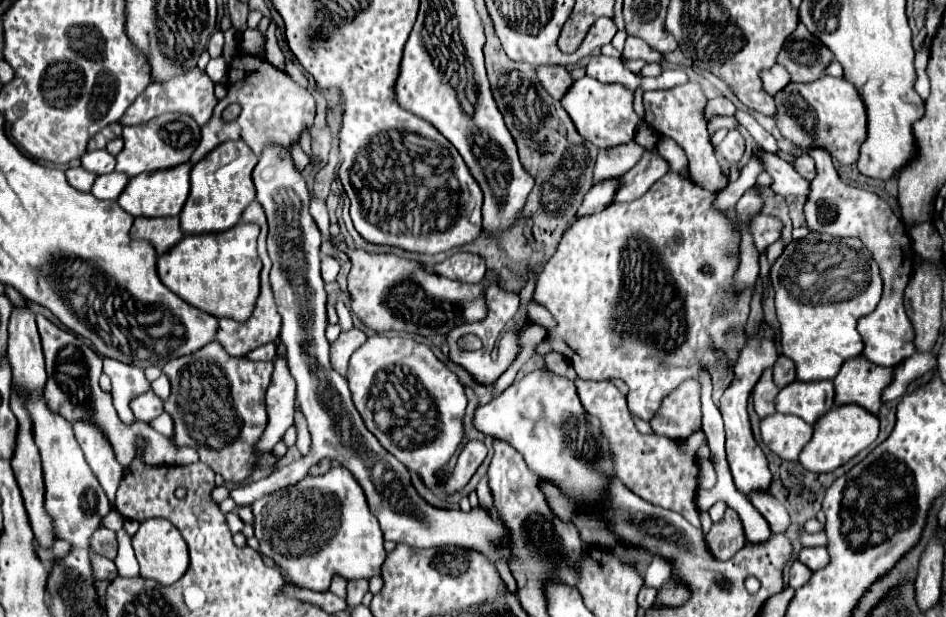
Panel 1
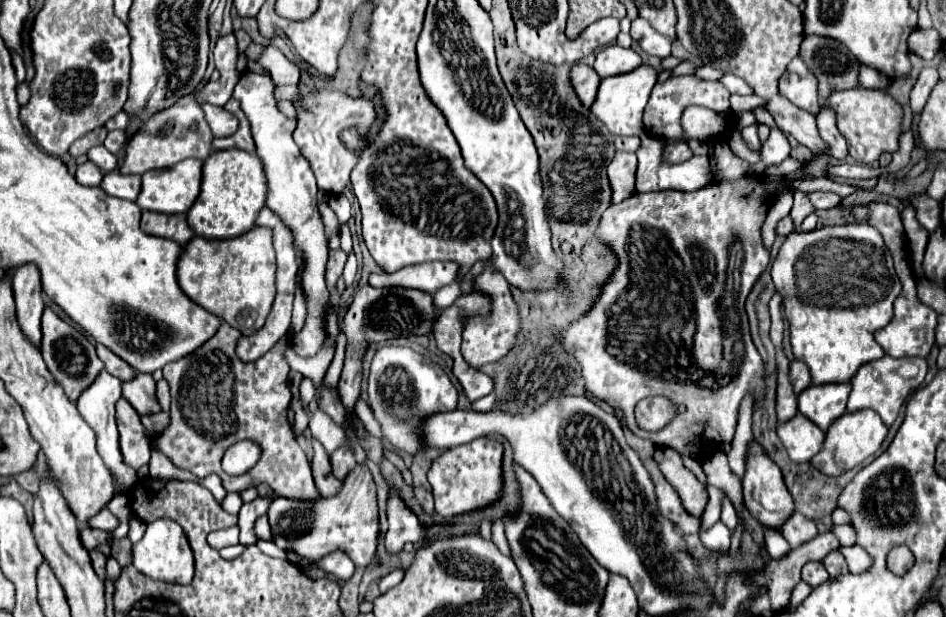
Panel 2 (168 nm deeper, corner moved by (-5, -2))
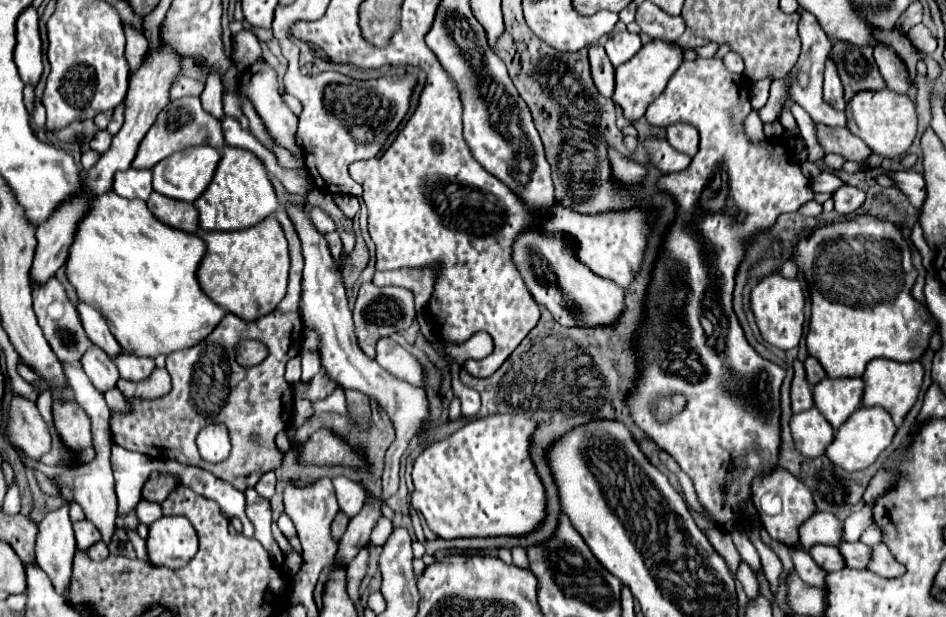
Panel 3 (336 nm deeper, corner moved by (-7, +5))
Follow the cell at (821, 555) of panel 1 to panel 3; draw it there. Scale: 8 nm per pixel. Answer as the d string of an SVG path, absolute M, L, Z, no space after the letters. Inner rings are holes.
M840 542L838 544L840 554L844 556L844 562L848 568L866 568L870 560L870 548L862 542Z

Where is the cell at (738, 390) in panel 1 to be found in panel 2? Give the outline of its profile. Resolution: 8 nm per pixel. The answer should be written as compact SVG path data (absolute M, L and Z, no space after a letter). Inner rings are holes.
M758 443L750 445L742 487L744 487L744 505L760 525L770 527L770 529L780 529L794 515L794 499L792 499L790 491L786 489L782 473L776 467L776 463L768 455L764 455L764 451Z

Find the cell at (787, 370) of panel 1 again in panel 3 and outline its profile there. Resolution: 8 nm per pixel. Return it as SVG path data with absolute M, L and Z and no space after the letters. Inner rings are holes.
M808 356L808 358L804 360L804 368L806 368L806 380L808 380L808 384L812 384L812 386L816 386L816 384L826 376L824 368L820 366L820 362L818 362L816 358L812 358L812 356Z

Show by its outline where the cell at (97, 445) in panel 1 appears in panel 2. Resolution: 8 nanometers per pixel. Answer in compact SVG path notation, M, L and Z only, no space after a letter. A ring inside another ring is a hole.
M100 371L100 375L94 379L94 383L92 383L86 391L82 391L82 395L80 395L80 399L78 399L78 411L82 413L82 407L84 407L84 411L86 411L86 415L88 415L88 417L84 417L84 419L86 419L86 423L90 423L90 427L92 427L94 433L96 433L96 449L98 449L98 453L102 455L106 467L116 475L116 481L120 483L120 491L124 491L126 487L130 487L130 485L136 481L136 471L130 469L130 467L122 461L120 447L118 447L118 429L116 429L114 405L116 405L116 401L118 401L120 397L122 397L122 383L120 383L114 375L110 375L110 373L106 373L106 371Z

